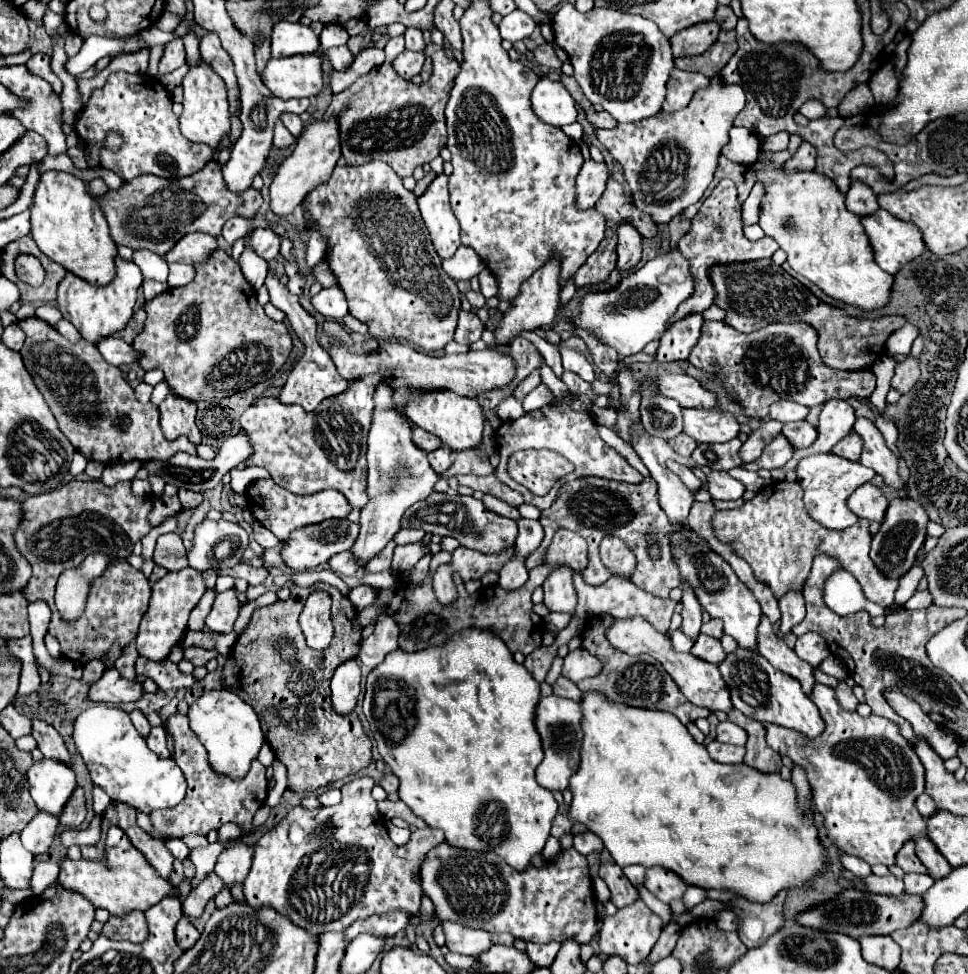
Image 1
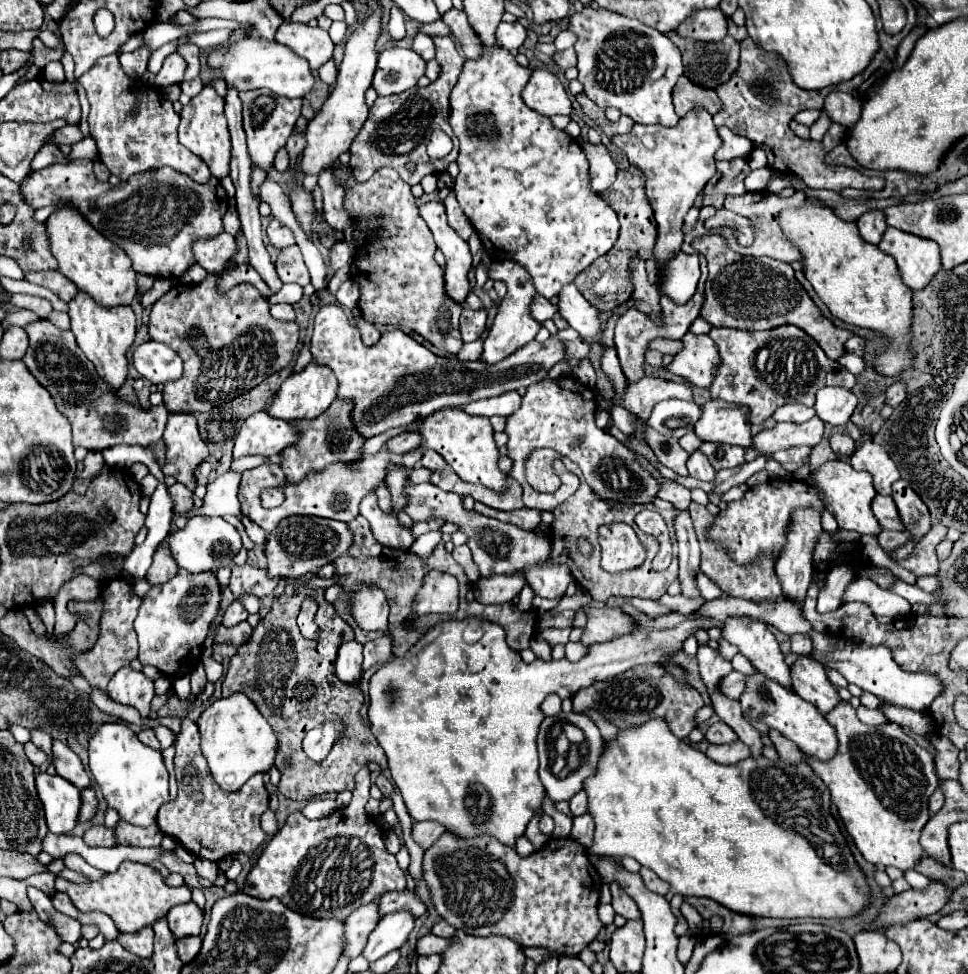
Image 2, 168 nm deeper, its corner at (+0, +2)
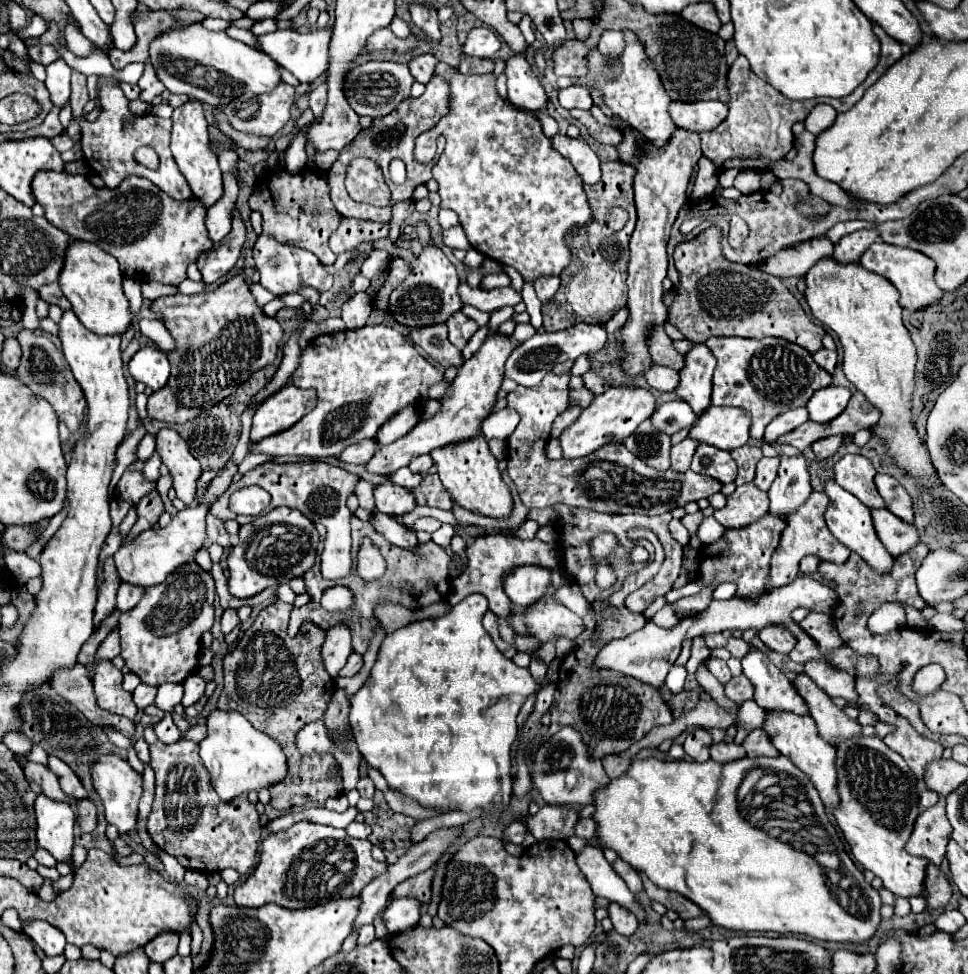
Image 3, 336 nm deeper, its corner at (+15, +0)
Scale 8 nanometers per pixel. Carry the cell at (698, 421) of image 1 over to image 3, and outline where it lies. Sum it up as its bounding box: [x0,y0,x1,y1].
[690,407,750,451]

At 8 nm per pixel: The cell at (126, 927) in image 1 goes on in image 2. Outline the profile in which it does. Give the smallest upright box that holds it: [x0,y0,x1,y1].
[117,927,153,957]

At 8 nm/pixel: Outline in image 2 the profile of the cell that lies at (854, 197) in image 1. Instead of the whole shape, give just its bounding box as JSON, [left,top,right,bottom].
[857,209,887,243]

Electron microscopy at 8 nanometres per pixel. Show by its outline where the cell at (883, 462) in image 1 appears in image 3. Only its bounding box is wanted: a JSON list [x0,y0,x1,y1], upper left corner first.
[836,455,886,509]

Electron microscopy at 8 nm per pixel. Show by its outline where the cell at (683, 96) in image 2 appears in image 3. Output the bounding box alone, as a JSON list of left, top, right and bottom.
[670,101,728,133]

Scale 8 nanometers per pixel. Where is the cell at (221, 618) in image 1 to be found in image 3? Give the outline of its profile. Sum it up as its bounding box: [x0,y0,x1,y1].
[222,609,240,635]

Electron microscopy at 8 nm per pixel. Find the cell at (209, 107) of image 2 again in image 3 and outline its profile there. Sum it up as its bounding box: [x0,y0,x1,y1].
[172,101,222,209]

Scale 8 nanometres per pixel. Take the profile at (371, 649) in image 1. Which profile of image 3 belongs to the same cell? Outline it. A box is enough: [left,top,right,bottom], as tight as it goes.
[338,653,362,677]

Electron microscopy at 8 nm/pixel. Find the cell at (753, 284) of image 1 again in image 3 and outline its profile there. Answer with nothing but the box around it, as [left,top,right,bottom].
[668,227,826,353]

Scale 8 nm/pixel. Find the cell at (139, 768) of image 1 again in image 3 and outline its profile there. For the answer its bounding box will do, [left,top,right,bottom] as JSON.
[92,755,142,833]

